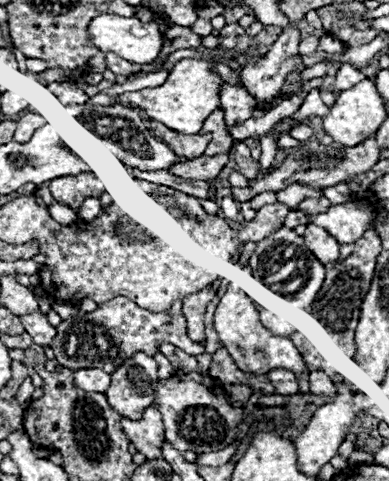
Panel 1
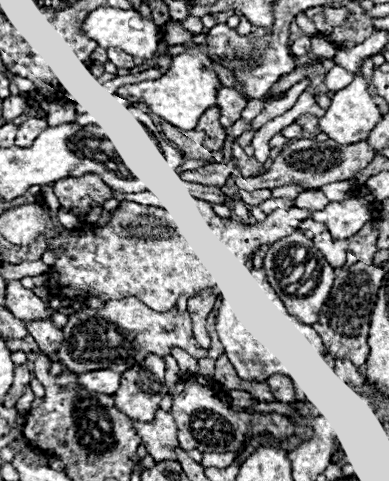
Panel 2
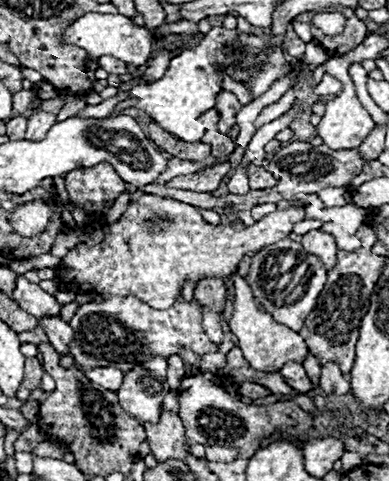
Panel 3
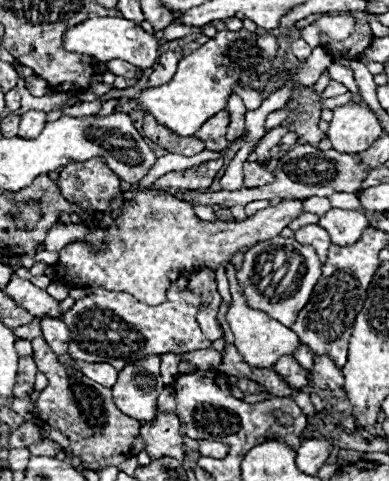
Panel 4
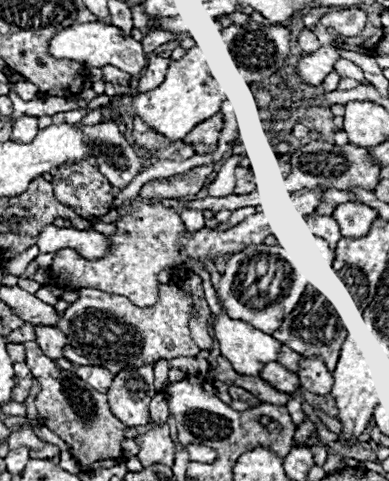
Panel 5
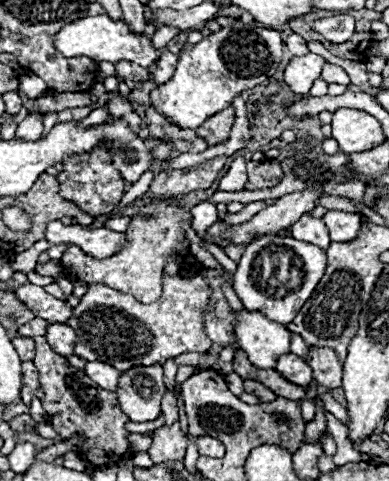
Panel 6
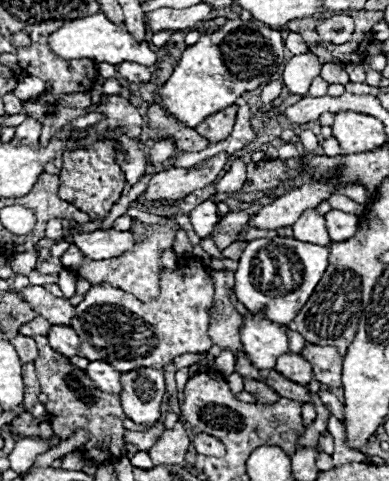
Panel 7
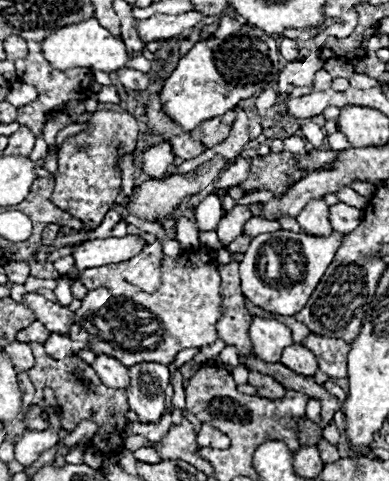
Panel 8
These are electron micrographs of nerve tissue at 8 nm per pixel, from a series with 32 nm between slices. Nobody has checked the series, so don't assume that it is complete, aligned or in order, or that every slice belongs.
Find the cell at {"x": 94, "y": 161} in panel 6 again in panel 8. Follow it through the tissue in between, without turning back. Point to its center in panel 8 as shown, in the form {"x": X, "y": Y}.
{"x": 87, "y": 183}

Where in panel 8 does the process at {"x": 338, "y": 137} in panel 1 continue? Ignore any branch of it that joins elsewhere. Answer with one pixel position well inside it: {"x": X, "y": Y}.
{"x": 365, "y": 128}

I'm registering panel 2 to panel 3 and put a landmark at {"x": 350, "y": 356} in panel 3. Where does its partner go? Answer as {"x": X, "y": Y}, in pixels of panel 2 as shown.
{"x": 363, "y": 348}

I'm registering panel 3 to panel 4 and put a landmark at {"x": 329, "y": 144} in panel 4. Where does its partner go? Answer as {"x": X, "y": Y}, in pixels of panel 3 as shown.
{"x": 323, "y": 140}

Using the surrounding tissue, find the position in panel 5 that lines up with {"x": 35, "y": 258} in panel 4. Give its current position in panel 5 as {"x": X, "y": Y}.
{"x": 26, "y": 263}

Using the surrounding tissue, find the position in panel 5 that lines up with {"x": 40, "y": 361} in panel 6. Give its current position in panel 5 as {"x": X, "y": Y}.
{"x": 33, "y": 365}

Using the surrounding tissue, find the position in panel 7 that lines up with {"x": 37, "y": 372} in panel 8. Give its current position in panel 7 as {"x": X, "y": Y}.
{"x": 42, "y": 365}

